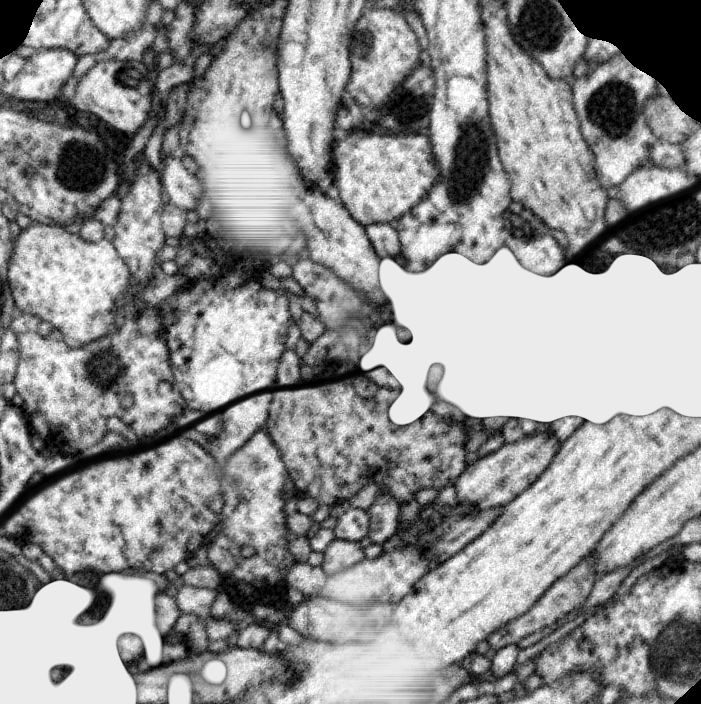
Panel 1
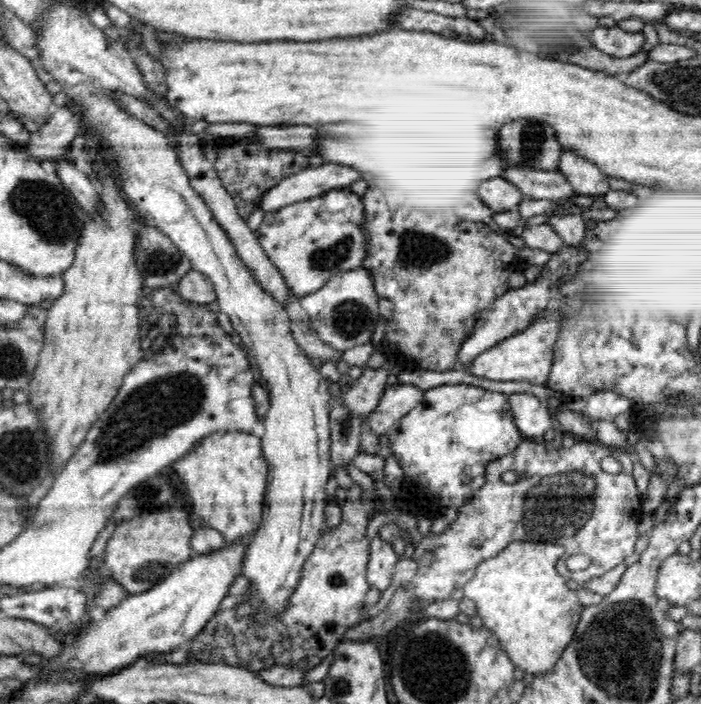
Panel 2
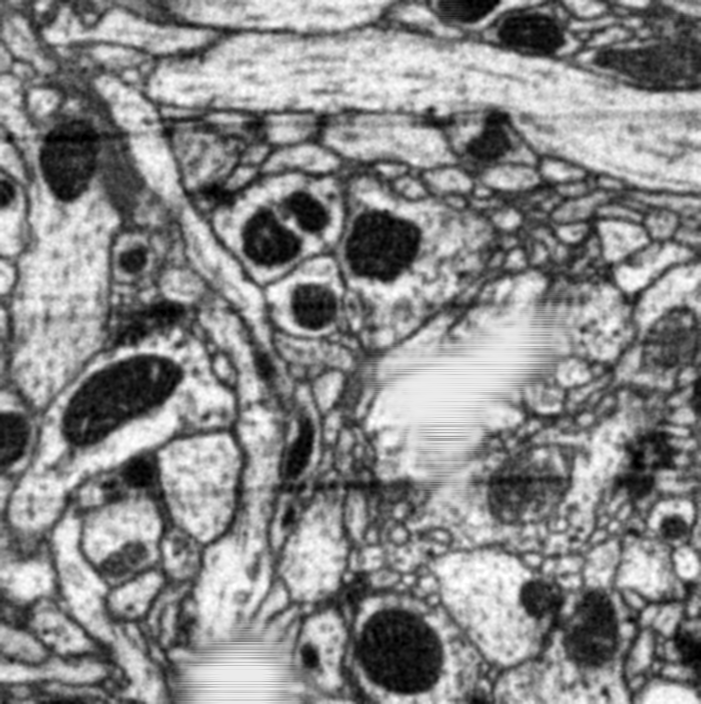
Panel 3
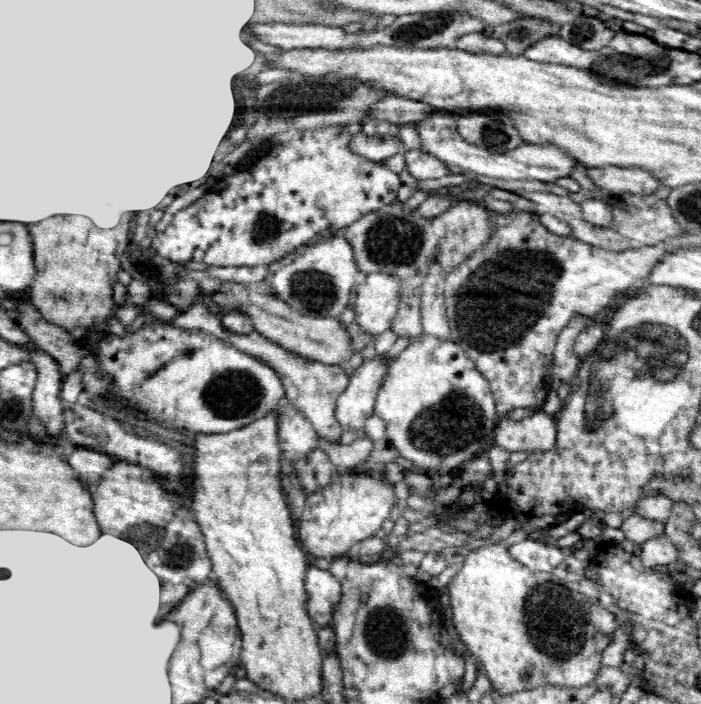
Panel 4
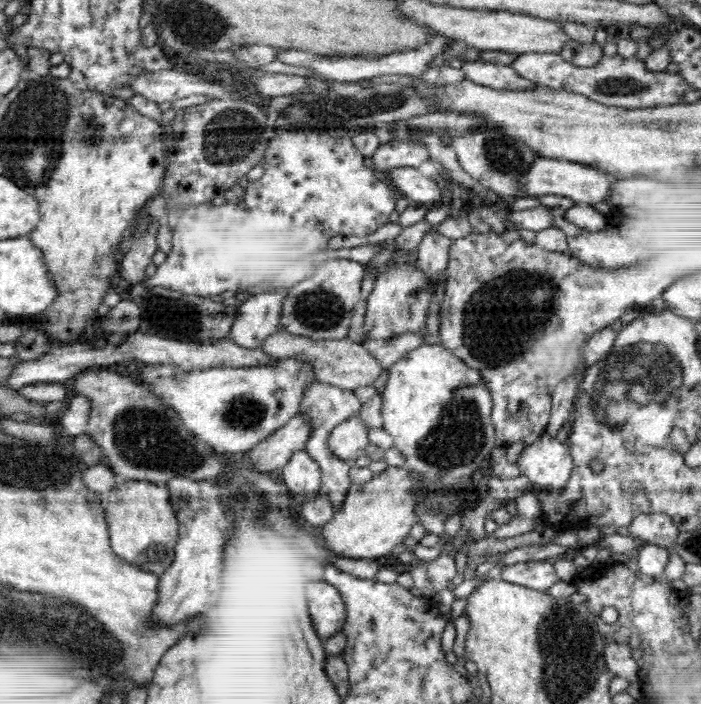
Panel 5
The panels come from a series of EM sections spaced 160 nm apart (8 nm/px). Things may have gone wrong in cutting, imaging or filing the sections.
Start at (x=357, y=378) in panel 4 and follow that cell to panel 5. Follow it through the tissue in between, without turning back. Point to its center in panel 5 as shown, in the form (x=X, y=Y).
(x=348, y=441)

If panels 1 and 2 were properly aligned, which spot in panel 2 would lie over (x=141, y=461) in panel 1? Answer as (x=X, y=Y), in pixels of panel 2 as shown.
(x=597, y=391)

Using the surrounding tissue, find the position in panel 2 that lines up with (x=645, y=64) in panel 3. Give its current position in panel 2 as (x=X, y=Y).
(x=687, y=83)

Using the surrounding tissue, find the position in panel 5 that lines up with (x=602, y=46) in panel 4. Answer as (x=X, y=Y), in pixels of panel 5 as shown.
(x=600, y=61)

